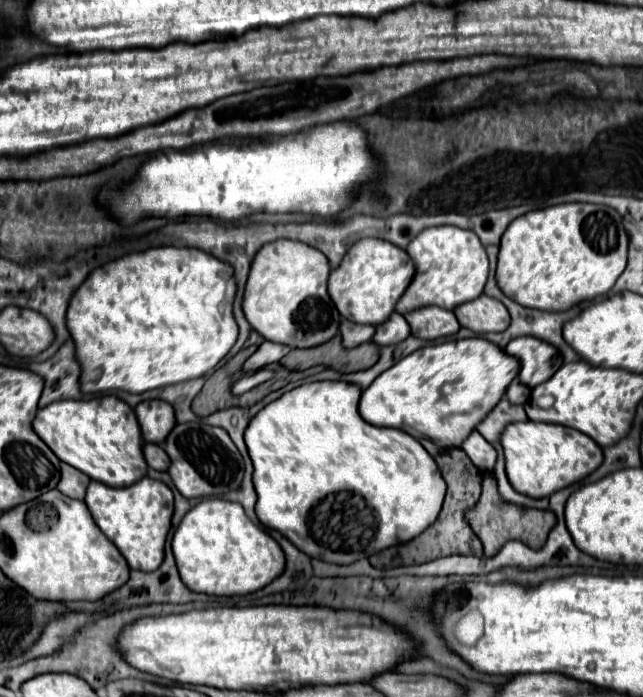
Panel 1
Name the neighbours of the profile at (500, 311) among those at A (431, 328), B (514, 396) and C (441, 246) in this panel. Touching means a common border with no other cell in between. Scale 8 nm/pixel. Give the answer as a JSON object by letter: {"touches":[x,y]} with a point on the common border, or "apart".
{"A":{"touches":[456,318]},"B":"apart","C":{"touches":[467,301]}}

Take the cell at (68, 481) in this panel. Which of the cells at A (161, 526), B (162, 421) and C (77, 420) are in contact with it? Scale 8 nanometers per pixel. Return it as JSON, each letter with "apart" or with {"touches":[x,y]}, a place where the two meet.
{"A":{"touches":[86,490]},"B":"apart","C":{"touches":[77,469]}}

